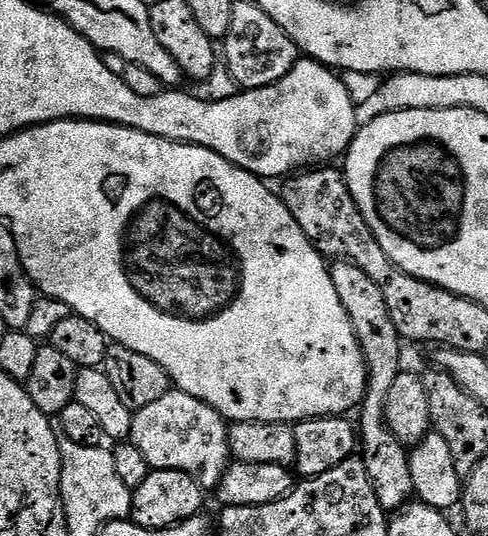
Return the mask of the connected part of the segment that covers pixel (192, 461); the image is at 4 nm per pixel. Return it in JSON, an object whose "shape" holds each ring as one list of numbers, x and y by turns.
{"shape":[[170,389,161,400,133,413,130,442,145,456,152,470,185,472,199,481,204,491,214,491,219,477,232,461,227,443,228,423,209,404,183,390]]}

